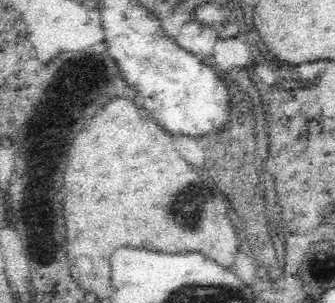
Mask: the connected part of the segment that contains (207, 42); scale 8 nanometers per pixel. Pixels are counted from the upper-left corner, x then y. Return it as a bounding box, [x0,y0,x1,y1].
[175,20,220,61]

